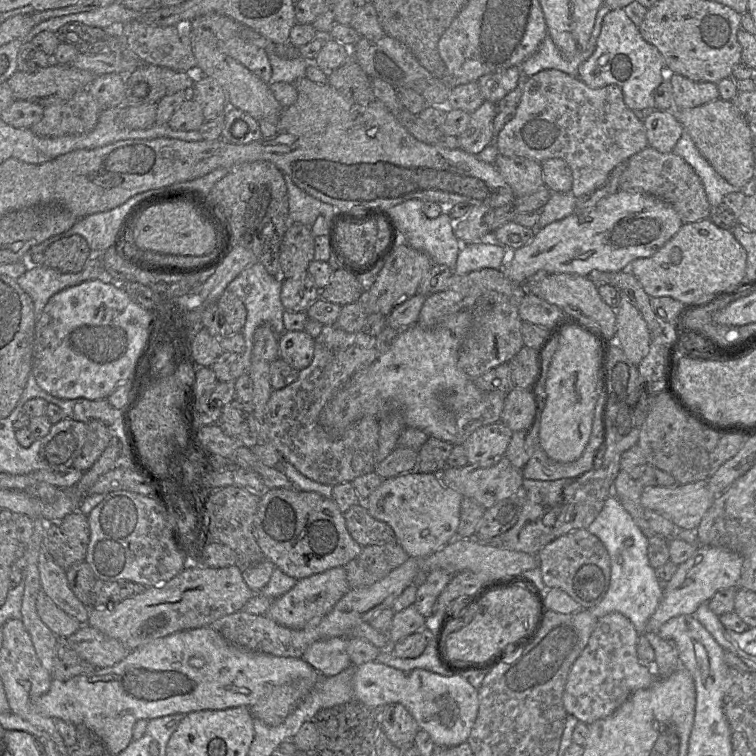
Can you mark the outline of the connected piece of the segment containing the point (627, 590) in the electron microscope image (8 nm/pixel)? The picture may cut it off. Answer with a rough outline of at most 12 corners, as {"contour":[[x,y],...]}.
{"contour":[[607,497],[587,530],[610,557],[609,588],[589,610],[613,612],[639,634],[657,609],[661,580],[648,538]]}

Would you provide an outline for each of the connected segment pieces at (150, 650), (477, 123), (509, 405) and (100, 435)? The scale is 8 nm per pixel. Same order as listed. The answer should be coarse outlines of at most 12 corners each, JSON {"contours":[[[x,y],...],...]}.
{"contours":[[[210,626],[52,679],[36,700],[119,754],[133,726],[250,707],[312,682],[303,658],[239,648]],[[484,101],[472,112],[459,148],[479,154],[494,142],[495,104]],[[526,389],[507,394],[501,421],[512,432],[525,431],[533,417]],[[102,421],[87,423],[87,440],[74,469],[88,471],[110,444]]]}

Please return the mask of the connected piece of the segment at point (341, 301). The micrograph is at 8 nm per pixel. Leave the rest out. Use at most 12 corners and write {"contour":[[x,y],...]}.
{"contour":[[338,268],[320,298],[343,306],[360,301],[356,275]]}

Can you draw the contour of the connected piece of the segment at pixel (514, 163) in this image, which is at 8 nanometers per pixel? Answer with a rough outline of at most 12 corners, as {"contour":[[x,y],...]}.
{"contour":[[499,154],[495,165],[515,197],[544,186],[537,161]]}

